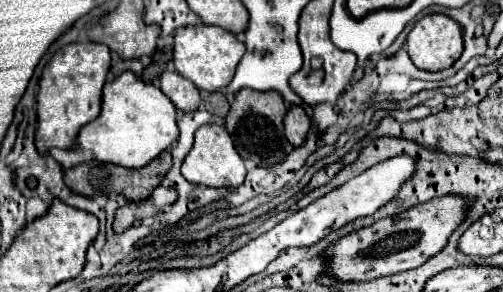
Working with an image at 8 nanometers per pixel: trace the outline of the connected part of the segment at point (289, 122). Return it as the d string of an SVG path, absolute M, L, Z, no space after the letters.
M292 106L284 118L286 138L292 146L300 146L306 140L306 134L310 130L310 118L304 112L302 106Z

